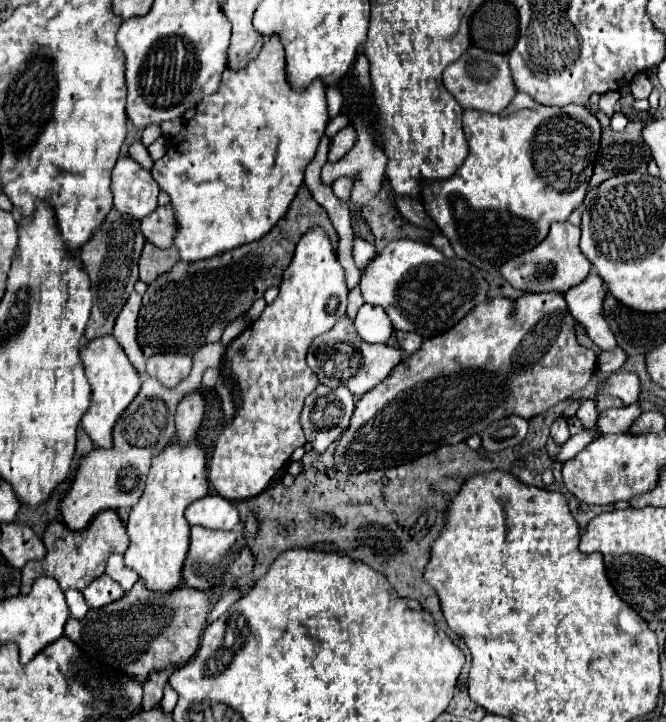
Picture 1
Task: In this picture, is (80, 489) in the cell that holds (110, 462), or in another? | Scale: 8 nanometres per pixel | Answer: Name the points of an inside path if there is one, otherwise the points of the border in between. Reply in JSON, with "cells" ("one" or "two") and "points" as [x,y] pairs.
{"cells":"one","points":[[87,465]]}

